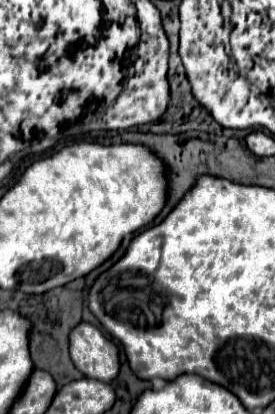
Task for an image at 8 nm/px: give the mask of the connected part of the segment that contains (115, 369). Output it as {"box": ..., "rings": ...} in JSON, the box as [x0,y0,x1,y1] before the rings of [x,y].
{"box":[70,322,120,382],"rings":[[[82,322],[70,334],[70,354],[76,368],[94,380],[112,382],[120,372],[120,350],[96,326]]]}

